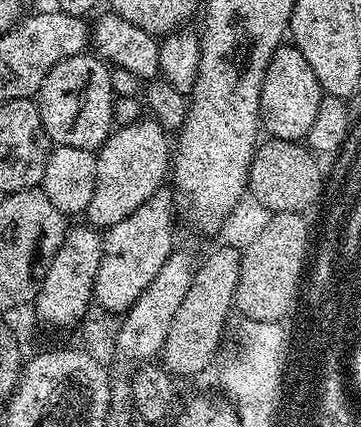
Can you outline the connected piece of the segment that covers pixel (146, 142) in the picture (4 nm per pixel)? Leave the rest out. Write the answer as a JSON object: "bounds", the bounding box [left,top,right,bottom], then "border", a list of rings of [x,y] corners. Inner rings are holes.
{"bounds":[86,116,170,232],"border":[[[145,116],[134,124],[113,129],[95,155],[97,179],[86,211],[86,222],[106,232],[118,224],[118,220],[126,220],[130,212],[142,208],[142,204],[165,185],[170,174],[170,134],[156,123],[155,118]]]}

